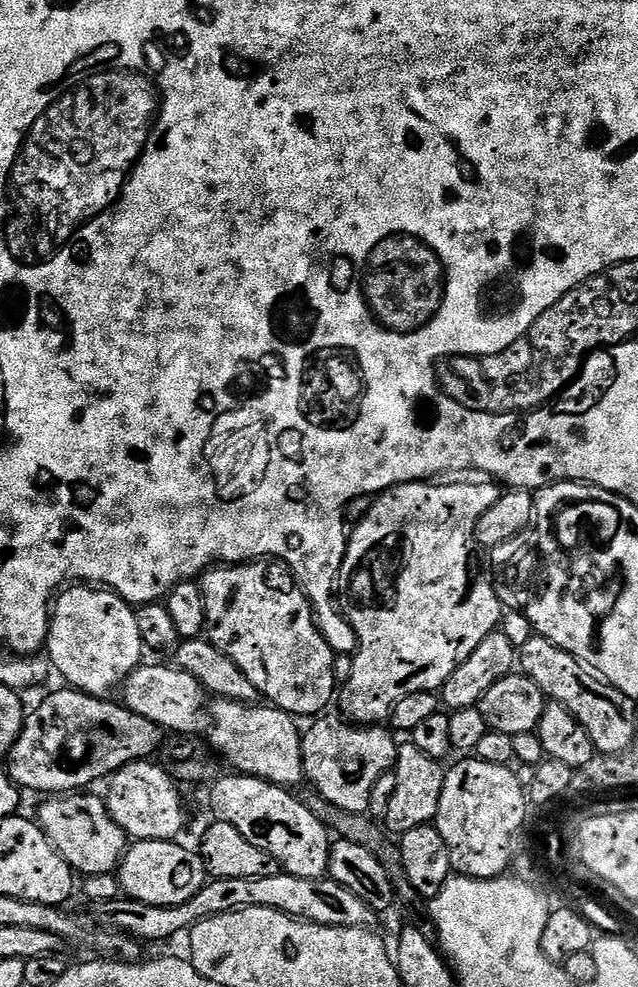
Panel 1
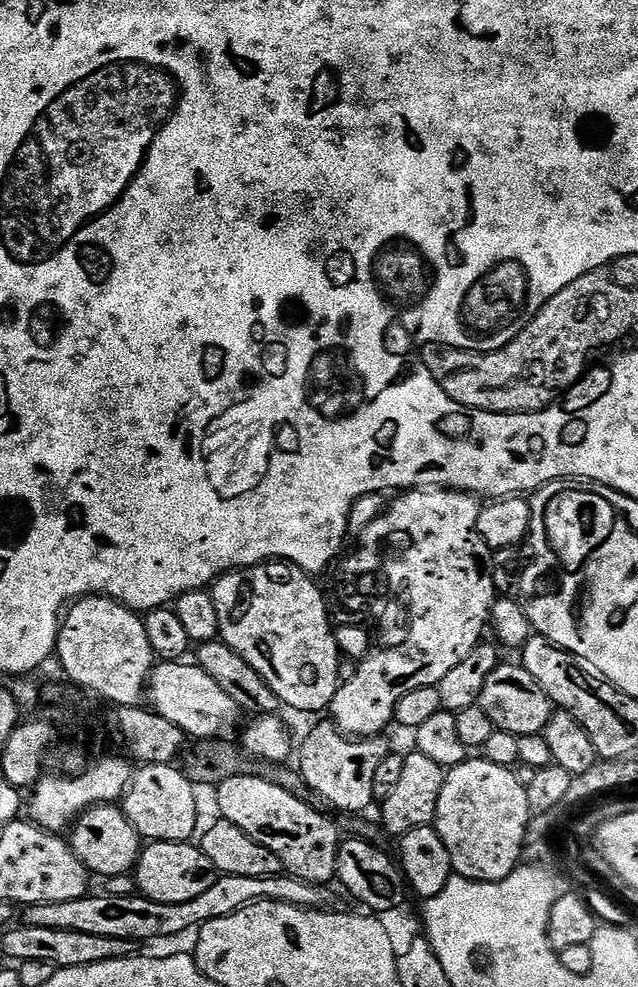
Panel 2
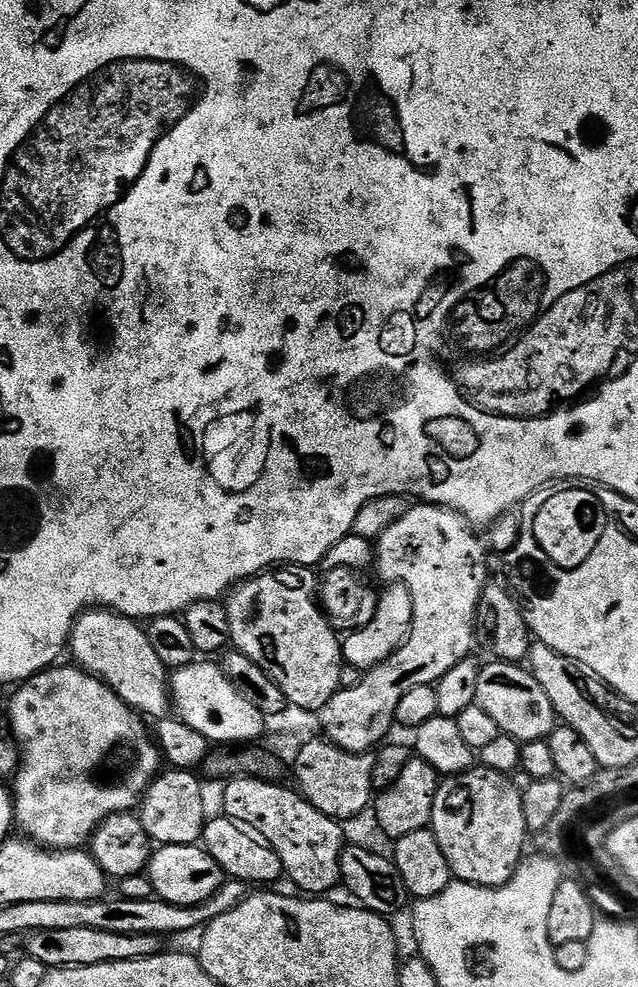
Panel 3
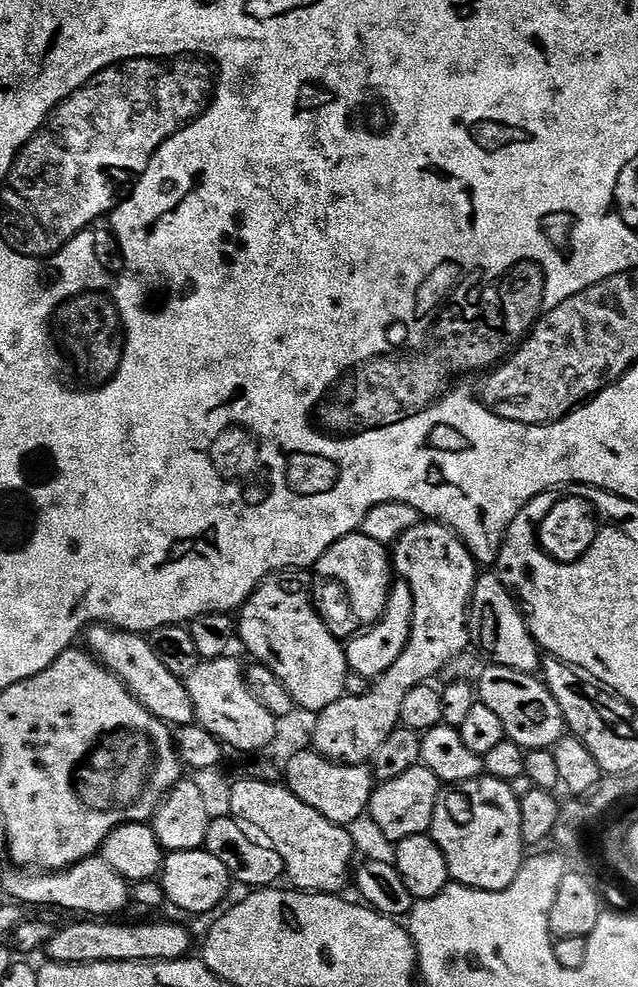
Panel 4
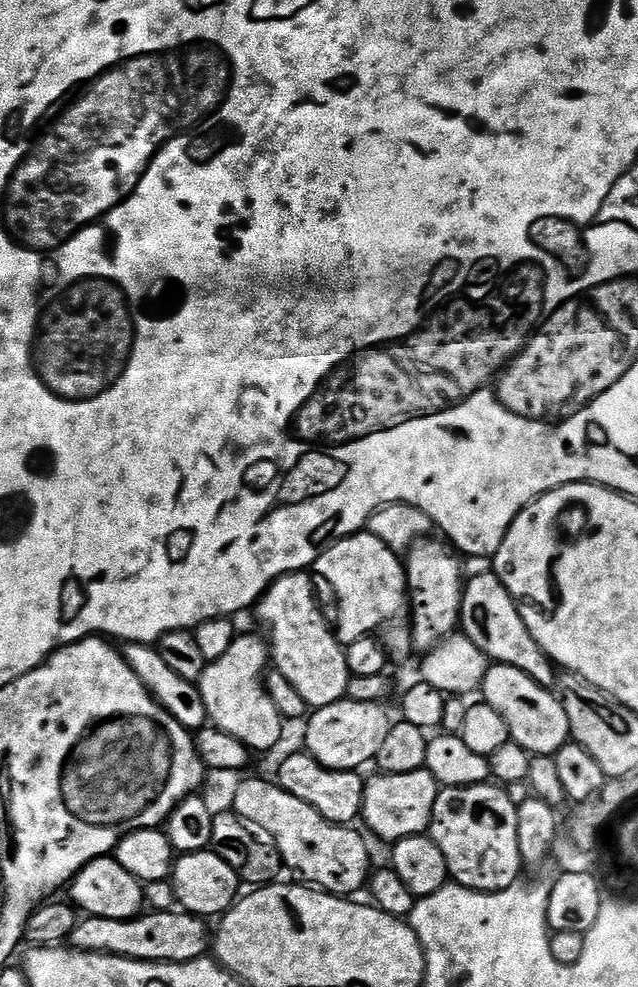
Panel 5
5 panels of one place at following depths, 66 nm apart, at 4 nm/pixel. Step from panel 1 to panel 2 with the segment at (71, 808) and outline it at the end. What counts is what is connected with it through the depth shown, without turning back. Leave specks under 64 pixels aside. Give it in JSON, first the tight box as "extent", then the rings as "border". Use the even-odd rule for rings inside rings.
{"extent":[70,804,142,878],"border":[[[98,804],[76,817],[71,825],[70,843],[74,854],[88,867],[93,877],[107,878],[114,874],[129,874],[140,860],[142,841],[138,830],[130,826],[123,807],[116,804]]]}

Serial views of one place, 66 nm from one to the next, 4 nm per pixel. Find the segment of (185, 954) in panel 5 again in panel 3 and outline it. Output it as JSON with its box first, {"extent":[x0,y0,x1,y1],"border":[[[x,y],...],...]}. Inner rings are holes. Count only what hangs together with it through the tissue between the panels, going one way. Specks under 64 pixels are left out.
{"extent":[26,926,161,970],"border":[[[81,926],[75,930],[42,930],[31,933],[26,940],[26,952],[50,970],[55,970],[150,958],[160,955],[160,944],[161,937],[154,934],[110,934],[106,930],[89,930],[86,926]]]}

